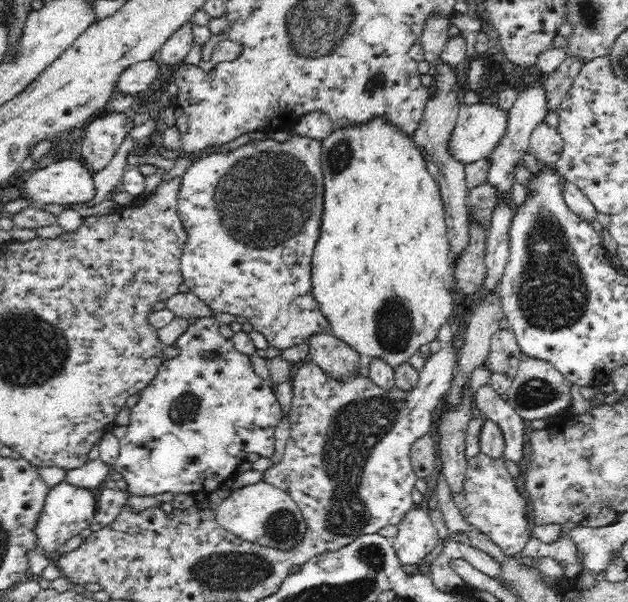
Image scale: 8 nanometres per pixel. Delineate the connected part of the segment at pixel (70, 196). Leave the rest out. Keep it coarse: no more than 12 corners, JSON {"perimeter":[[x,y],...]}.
{"perimeter":[[69,158],[32,170],[19,199],[87,205],[94,174]]}

